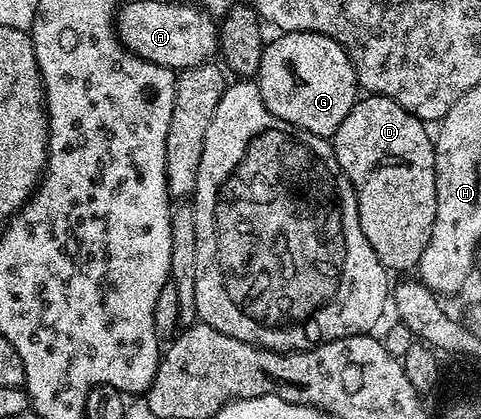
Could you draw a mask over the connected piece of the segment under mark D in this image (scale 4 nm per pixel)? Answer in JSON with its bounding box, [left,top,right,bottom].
[332,94,436,270]

